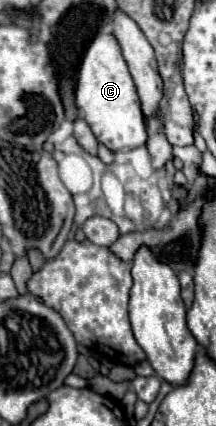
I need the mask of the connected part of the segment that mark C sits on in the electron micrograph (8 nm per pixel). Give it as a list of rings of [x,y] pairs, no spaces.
[[[112,33],[98,35],[86,51],[76,85],[76,107],[78,107],[78,115],[86,119],[98,143],[106,145],[112,153],[146,145],[148,119],[142,111],[142,103],[134,87],[134,79],[126,67],[118,41],[114,39]]]

